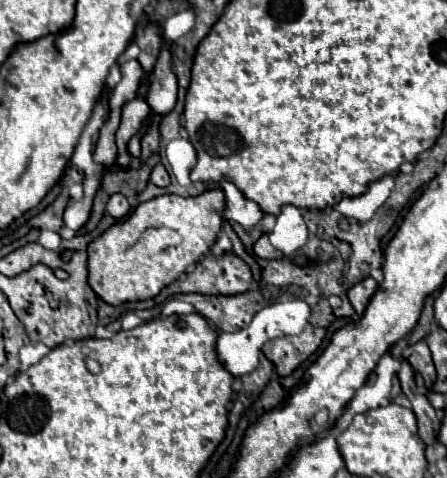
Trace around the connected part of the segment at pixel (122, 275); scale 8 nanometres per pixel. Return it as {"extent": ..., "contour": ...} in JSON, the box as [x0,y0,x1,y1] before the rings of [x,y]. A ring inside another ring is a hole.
{"extent":[89,190,225,306],"contour":[[[209,190],[193,198],[163,194],[141,202],[129,218],[111,226],[89,244],[89,282],[107,304],[119,306],[157,296],[191,264],[197,264],[217,240],[223,224],[225,194]]]}

